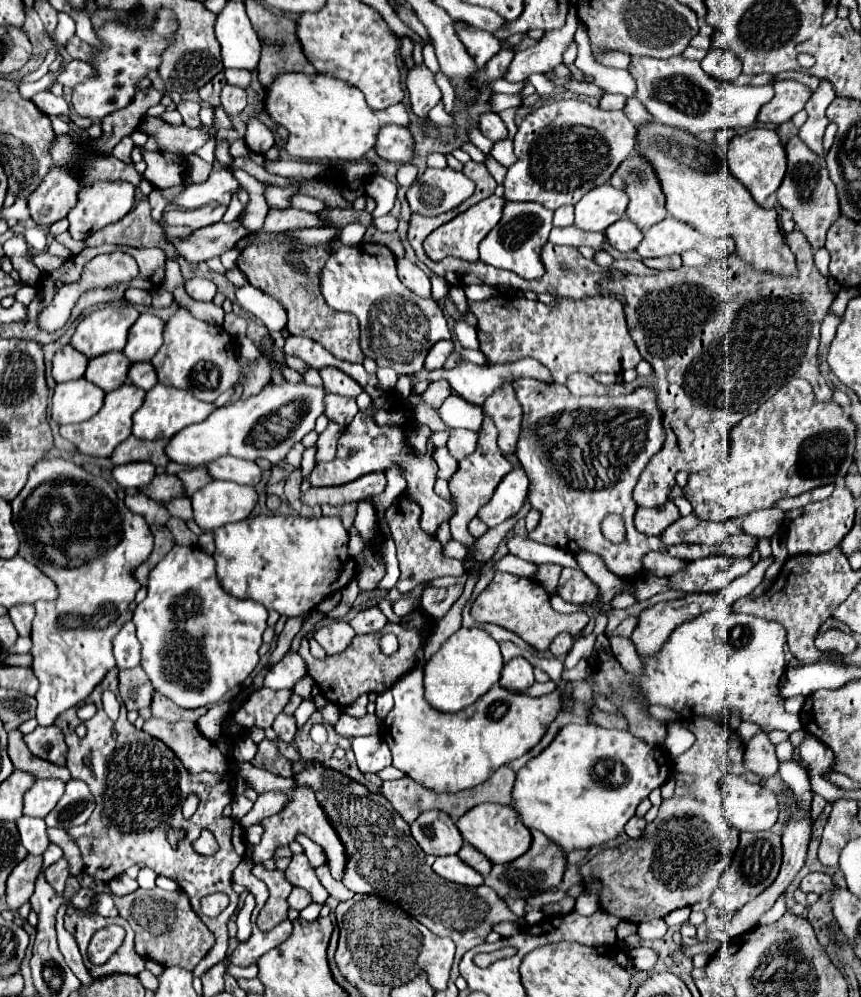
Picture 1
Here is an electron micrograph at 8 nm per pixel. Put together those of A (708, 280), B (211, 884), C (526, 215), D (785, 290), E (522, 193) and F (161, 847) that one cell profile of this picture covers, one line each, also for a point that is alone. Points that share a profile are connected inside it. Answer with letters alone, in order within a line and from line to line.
A D
B F
C
E

